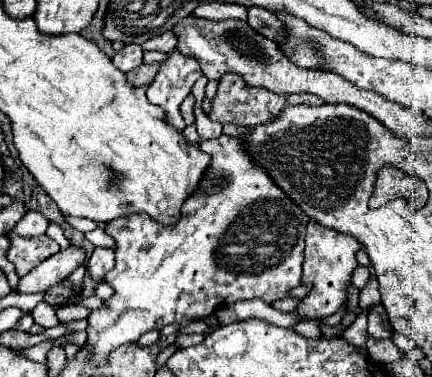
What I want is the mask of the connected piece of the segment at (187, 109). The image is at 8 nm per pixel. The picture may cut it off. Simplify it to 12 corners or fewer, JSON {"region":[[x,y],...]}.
{"region":[[194,95],[184,99],[180,105],[186,125],[194,121]]}

